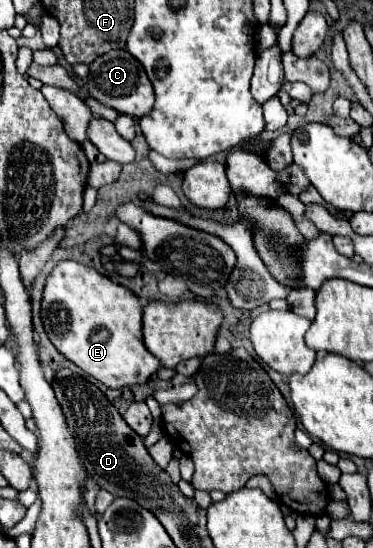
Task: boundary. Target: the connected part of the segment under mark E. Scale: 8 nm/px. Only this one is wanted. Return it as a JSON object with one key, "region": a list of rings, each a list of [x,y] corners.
{"region":[[[71,260],[55,266],[47,278],[41,302],[43,326],[53,346],[107,388],[145,384],[161,368],[161,362],[145,350],[141,338],[141,310],[139,298],[129,288]]]}

